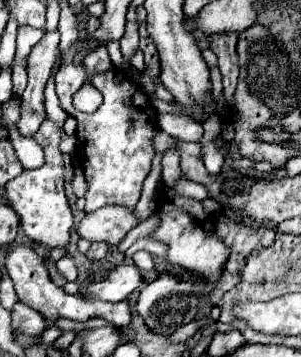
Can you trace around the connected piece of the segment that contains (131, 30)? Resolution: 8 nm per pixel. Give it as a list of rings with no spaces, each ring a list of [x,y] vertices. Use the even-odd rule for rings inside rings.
[[[127,23],[125,25],[125,35],[121,37],[121,53],[125,57],[125,61],[131,61],[133,53],[139,47],[139,35],[137,35],[137,25],[135,23]]]

